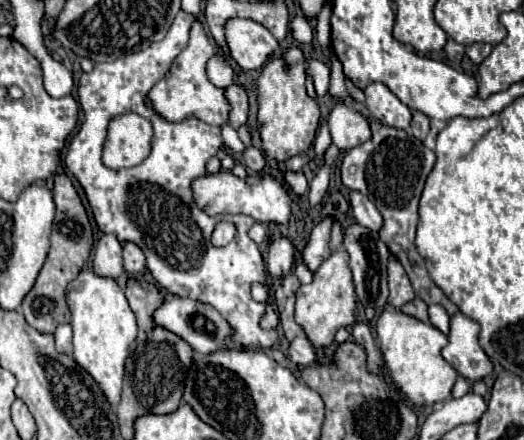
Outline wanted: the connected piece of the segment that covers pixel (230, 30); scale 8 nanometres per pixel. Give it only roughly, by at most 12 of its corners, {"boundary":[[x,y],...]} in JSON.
{"boundary":[[253,20],[227,22],[231,58],[257,70],[279,56],[277,38]]}

